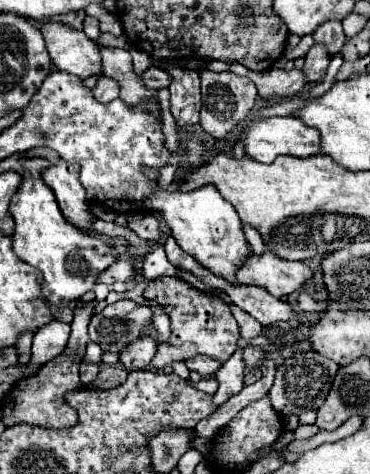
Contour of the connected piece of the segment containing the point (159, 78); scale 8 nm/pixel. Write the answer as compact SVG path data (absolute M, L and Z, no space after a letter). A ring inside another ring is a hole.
M161 67L147 69L141 75L141 79L149 89L163 89L163 87L169 87L169 83L171 83L171 75L165 73L165 69L161 69Z

